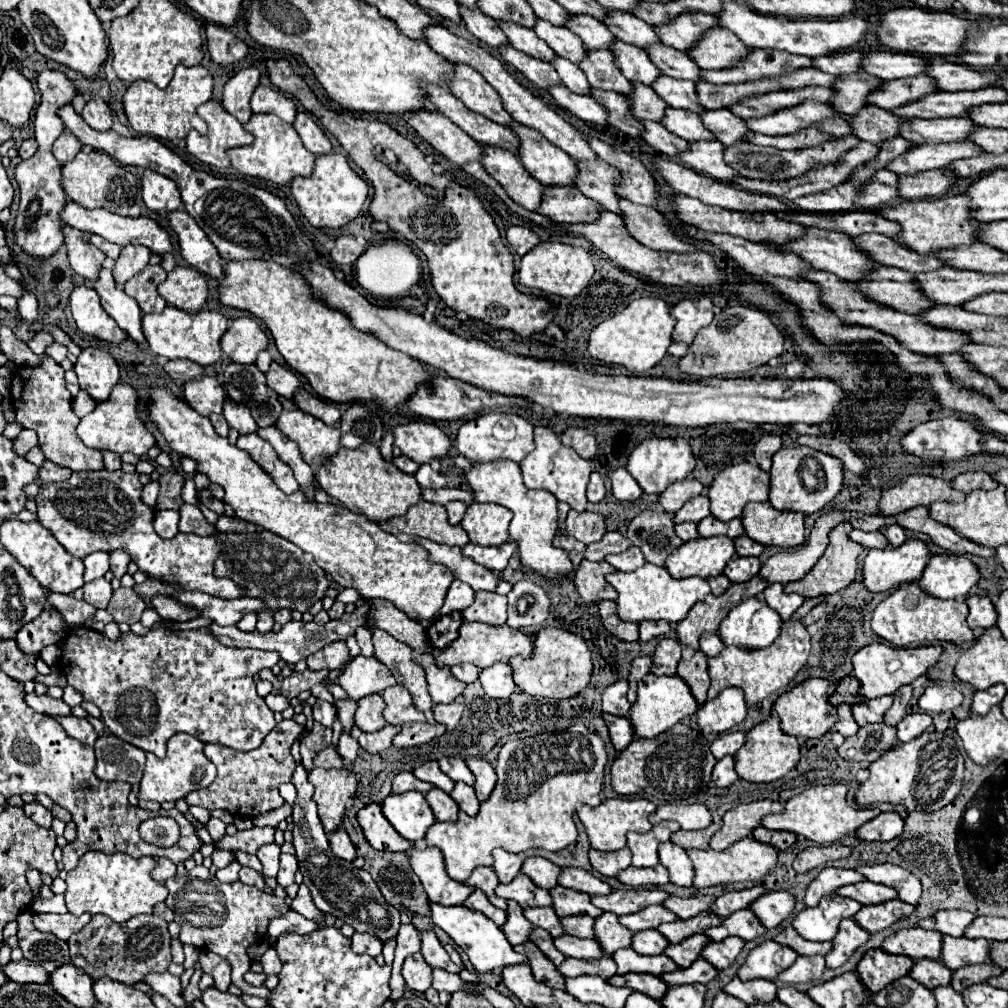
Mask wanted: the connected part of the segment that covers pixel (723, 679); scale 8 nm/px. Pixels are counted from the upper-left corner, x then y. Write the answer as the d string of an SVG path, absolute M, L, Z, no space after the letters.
M786 620L782 624L780 636L762 650L744 650L738 646L726 646L718 656L708 658L708 674L710 674L710 690L708 700L714 700L722 688L736 686L744 690L746 704L754 706L768 698L770 694L780 694L786 690L786 686L792 682L792 678L798 674L798 670L806 664L810 654L810 634L800 624L800 620Z

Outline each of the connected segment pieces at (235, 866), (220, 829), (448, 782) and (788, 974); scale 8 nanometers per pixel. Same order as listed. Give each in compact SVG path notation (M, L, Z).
M234 860L232 864L228 864L226 868L220 868L218 872L216 872L216 878L220 880L220 882L226 882L226 884L232 884L232 882L236 882L238 880L238 870L240 870L242 866Z
M210 818L210 822L206 824L206 830L210 832L214 842L218 842L224 836L224 828L226 828L226 824L222 820L218 820L218 818Z
M426 762L426 764L422 764L422 766L418 766L416 770L414 770L414 776L416 778L420 778L420 780L424 780L424 782L430 782L430 784L434 784L436 788L440 788L440 790L444 790L444 792L452 792L452 788L454 788L454 782L452 782L452 778L448 778L442 770L440 770L440 766L438 766L438 762Z
M798 956L796 962L780 972L776 978L780 984L806 984L806 982L816 982L822 978L824 972L824 956Z

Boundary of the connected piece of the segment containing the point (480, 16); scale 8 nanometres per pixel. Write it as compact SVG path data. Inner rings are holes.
M460 6L460 16L462 16L468 32L474 34L478 40L486 42L490 48L498 48L498 44L508 42L504 32L496 26L496 22L490 16L486 16L484 12L480 12L478 8Z

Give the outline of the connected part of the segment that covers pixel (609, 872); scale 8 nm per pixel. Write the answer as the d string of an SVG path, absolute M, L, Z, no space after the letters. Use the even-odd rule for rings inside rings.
M622 848L622 850L616 850L616 852L600 852L600 850L590 850L588 852L590 856L590 864L596 872L600 872L602 876L618 876L618 872L622 872L624 868L630 866L630 850L628 848Z

